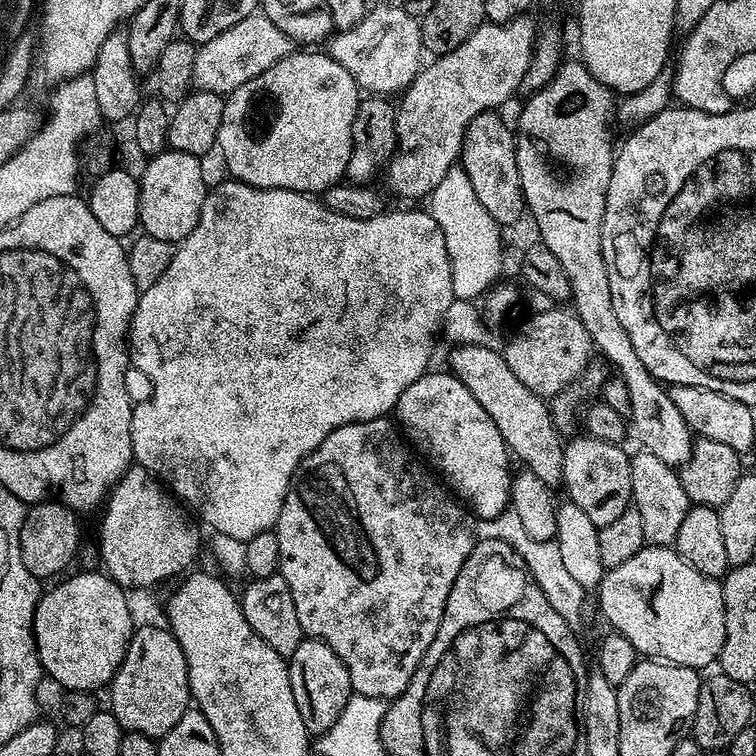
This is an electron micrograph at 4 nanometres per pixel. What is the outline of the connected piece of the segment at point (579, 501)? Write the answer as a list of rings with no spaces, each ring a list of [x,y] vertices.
[[[579,434],[564,445],[562,458],[562,488],[568,491],[567,499],[576,503],[601,529],[610,526],[632,504],[630,486],[630,456],[621,445],[602,442],[587,434]]]

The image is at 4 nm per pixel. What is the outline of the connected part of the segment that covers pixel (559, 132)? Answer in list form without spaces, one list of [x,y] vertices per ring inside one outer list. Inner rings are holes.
[[[575,62],[576,64],[561,63],[558,71],[554,74],[554,78],[546,86],[542,86],[536,92],[531,93],[527,97],[528,101],[524,104],[524,109],[520,112],[516,124],[514,120],[514,135],[516,138],[516,165],[518,166],[518,178],[520,179],[520,188],[524,191],[524,202],[527,211],[532,212],[532,220],[536,223],[536,228],[540,231],[538,240],[550,248],[551,253],[558,258],[559,265],[565,272],[566,278],[569,280],[571,307],[574,309],[577,318],[582,322],[582,326],[586,326],[586,330],[592,339],[592,347],[597,353],[600,352],[609,360],[610,363],[616,364],[615,371],[626,382],[626,390],[630,390],[630,428],[640,439],[639,447],[645,452],[654,454],[654,458],[658,458],[661,462],[666,462],[671,468],[679,469],[690,458],[692,446],[694,443],[694,433],[688,427],[686,418],[682,418],[682,414],[678,414],[678,406],[674,406],[674,402],[670,402],[670,394],[668,388],[656,380],[642,366],[642,358],[638,358],[638,354],[634,351],[634,342],[630,342],[630,334],[626,334],[626,330],[622,326],[622,322],[618,318],[618,314],[614,310],[614,298],[610,290],[610,274],[606,270],[606,258],[602,258],[602,222],[604,221],[604,211],[606,210],[606,190],[610,186],[610,174],[612,173],[612,162],[614,159],[614,144],[612,148],[612,120],[614,124],[614,93],[612,89],[607,88],[602,82],[598,82],[598,78],[594,78],[588,72],[588,68],[583,62]]]

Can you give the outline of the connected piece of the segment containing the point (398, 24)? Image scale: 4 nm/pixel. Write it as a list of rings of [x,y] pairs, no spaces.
[[[392,4],[369,7],[358,26],[345,32],[336,32],[327,41],[326,51],[334,58],[334,62],[338,62],[338,66],[348,71],[356,85],[368,94],[403,93],[420,73],[420,56],[425,55],[419,19],[406,14],[402,6],[396,5],[395,8]]]

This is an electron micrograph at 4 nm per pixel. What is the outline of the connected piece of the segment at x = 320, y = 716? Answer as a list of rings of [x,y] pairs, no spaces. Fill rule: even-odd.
[[[311,638],[303,640],[298,646],[298,650],[294,650],[294,654],[287,657],[287,662],[290,690],[294,690],[294,702],[298,702],[298,714],[302,714],[302,722],[306,722],[308,733],[323,734],[326,730],[330,730],[330,726],[334,726],[334,722],[338,722],[342,710],[346,710],[346,702],[354,694],[350,674],[346,670],[346,666],[342,666],[342,658],[338,658],[338,654],[334,654],[334,650],[330,650],[330,646],[326,646],[326,642]]]

